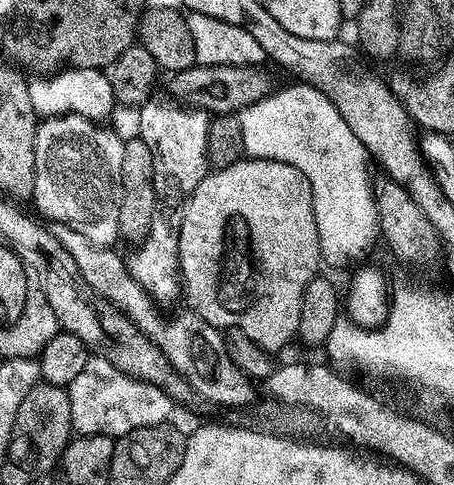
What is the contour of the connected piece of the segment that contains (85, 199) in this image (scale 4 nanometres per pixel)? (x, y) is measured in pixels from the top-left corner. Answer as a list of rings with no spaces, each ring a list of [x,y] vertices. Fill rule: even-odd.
[[[53,115],[51,117],[44,117],[36,124],[36,136],[34,137],[34,181],[32,182],[32,194],[30,196],[31,202],[36,202],[36,207],[45,215],[46,218],[52,219],[53,224],[61,223],[62,225],[70,225],[70,229],[74,229],[78,233],[82,233],[82,237],[86,237],[86,241],[90,241],[94,247],[107,247],[113,246],[112,242],[117,242],[120,239],[120,230],[118,229],[118,209],[120,208],[120,202],[122,201],[122,153],[124,152],[125,140],[119,139],[110,128],[104,127],[108,125],[101,125],[99,122],[87,119],[81,115]]]

